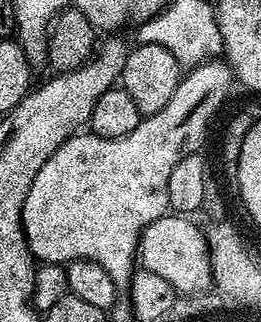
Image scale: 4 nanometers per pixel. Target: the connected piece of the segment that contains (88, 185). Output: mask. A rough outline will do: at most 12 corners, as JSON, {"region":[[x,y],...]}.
{"region":[[181,77],[130,136],[77,132],[26,192],[40,264],[94,260],[127,291],[174,164],[227,100]]}

